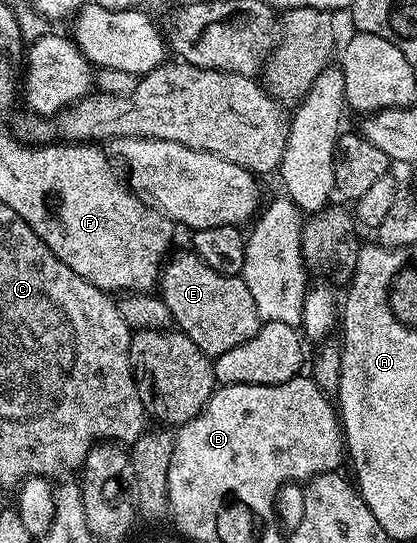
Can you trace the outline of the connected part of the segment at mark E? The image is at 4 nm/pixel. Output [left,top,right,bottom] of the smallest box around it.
[157,250,261,358]

